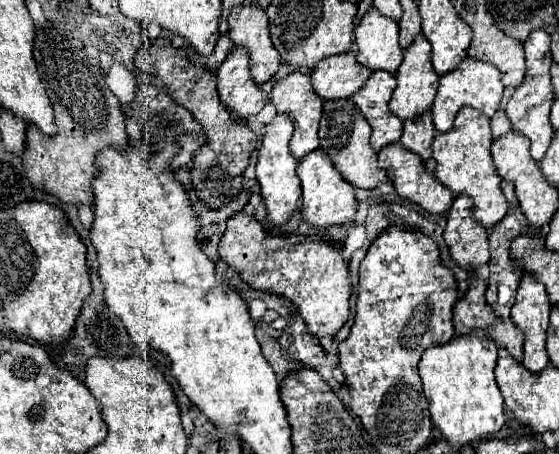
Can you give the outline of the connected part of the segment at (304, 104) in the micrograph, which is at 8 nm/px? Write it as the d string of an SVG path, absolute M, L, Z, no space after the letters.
M291 73L289 77L281 79L275 83L273 91L271 91L271 97L269 101L275 105L277 113L285 113L293 125L295 125L295 133L289 141L289 149L291 149L291 155L295 159L303 159L307 153L311 153L313 149L319 147L319 137L317 137L317 129L319 129L319 119L321 119L321 107L323 107L323 101L313 93L311 89L311 79L309 75L305 73Z

